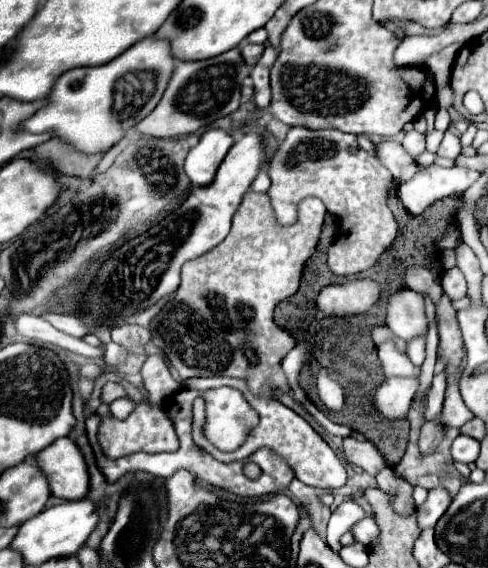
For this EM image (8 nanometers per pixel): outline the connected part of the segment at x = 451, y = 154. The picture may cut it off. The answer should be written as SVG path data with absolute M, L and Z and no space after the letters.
M445 131L437 154L442 157L456 159L461 154L461 144L459 137L453 135L451 131Z

